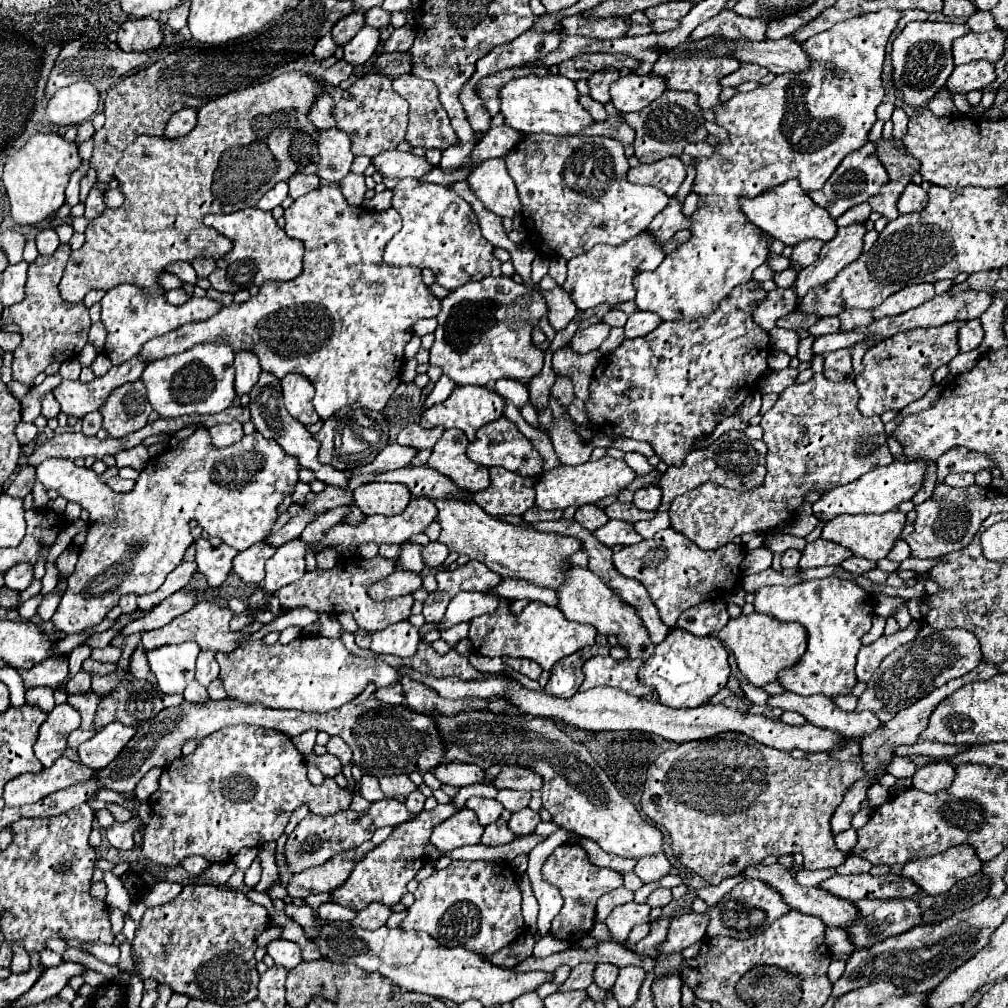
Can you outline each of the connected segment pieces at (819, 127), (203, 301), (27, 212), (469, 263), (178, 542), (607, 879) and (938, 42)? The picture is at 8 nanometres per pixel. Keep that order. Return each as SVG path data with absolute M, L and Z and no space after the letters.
M886 8L834 24L830 30L820 32L802 44L802 50L810 58L808 72L776 75L770 84L758 86L758 90L752 92L736 92L726 104L714 108L714 122L728 132L728 142L718 142L712 156L692 160L696 168L692 190L700 196L690 226L692 236L674 252L670 252L656 270L636 274L634 286L638 290L636 304L640 310L654 312L662 320L708 316L734 286L752 280L752 272L768 256L768 242L760 234L762 230L748 222L740 210L740 196L756 198L790 178L796 178L806 194L820 190L842 158L868 142L868 134L876 122L876 108L884 96L880 74L886 44L900 16L900 10Z
M120 284L112 290L108 290L106 296L102 298L102 324L108 330L104 354L110 358L112 364L126 362L128 358L132 358L140 352L144 342L148 342L156 336L168 334L168 332L180 328L182 324L210 318L220 308L222 308L220 302L214 302L210 298L196 298L196 296L192 296L182 306L172 306L172 304L168 304L164 294L150 296L148 292L144 294L144 288L140 290L140 286L136 286L136 284Z
M36 134L28 144L8 158L4 166L4 186L12 206L12 218L18 224L36 224L54 214L66 202L66 184L70 174L82 164L76 142L66 142L58 134Z
M414 178L400 180L392 188L392 206L402 216L404 226L386 246L384 260L388 264L430 268L436 282L448 290L486 276L500 276L502 262L492 256L494 246L480 234L474 210L450 186L432 186Z
M198 428L190 438L180 440L174 448L148 460L148 466L140 472L134 490L128 494L116 494L110 486L102 484L98 474L88 468L78 468L72 460L50 458L42 462L36 468L36 476L46 490L54 488L60 492L60 496L82 504L82 508L90 512L88 538L80 550L76 570L66 582L68 588L62 594L60 606L52 616L54 626L64 634L78 634L84 628L100 624L118 604L120 596L128 592L150 594L158 590L166 576L182 562L186 548L190 546L190 520L196 520L202 530L206 530L210 536L218 536L236 550L246 550L252 544L262 542L278 518L276 510L284 496L294 492L298 468L300 464L296 464L296 458L288 458L280 446L276 446L276 442L266 440L262 434L254 432L228 448L216 448L206 428Z
M562 844L558 846L546 860L546 864L542 866L542 876L546 882L554 884L564 900L562 910L558 912L558 916L552 920L552 930L550 934L558 940L568 940L570 944L580 940L582 936L586 936L590 932L590 928L594 926L594 908L596 908L596 900L622 886L622 874L610 868L598 868L594 864L590 864L586 852L580 846L572 846L572 844Z
M910 22L892 44L892 82L908 106L926 106L946 84L954 70L952 42L966 36L970 28L960 22Z

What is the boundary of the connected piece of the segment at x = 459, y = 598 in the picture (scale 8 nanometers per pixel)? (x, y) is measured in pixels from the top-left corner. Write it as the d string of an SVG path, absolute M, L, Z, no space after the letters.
M460 592L450 600L444 618L436 624L436 630L448 630L448 628L468 622L480 614L492 614L500 600L502 600L500 596L488 596L482 592L480 594Z

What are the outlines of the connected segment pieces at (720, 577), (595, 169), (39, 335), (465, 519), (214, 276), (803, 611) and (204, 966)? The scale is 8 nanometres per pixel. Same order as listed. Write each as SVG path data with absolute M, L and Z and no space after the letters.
M666 528L654 538L642 540L640 544L624 546L614 554L612 560L620 574L644 584L660 612L662 622L670 628L674 628L676 618L684 610L704 600L726 598L744 576L740 570L740 562L744 560L742 546L726 544L718 550L700 550L696 544L688 542L682 534L676 534L672 528Z
M528 134L510 150L506 166L514 178L522 202L522 218L530 246L544 256L560 256L570 260L588 252L596 244L624 244L648 228L658 212L668 206L668 196L652 186L634 186L626 180L628 160L624 146L606 136L568 136L552 138L552 134Z
M60 244L58 250L50 256L38 256L28 268L28 282L26 282L26 298L20 304L8 306L2 312L2 324L18 324L22 342L14 350L12 362L12 378L32 386L34 378L44 372L44 368L52 362L66 362L76 358L86 344L86 336L90 330L90 316L84 302L68 304L60 298L58 282L62 278L64 266L70 258L70 246Z
M448 496L432 500L438 508L436 522L440 524L438 542L446 544L458 554L468 554L472 560L486 564L492 572L504 578L524 578L536 586L546 586L556 590L564 580L568 564L562 562L566 556L580 550L580 542L570 536L560 536L552 532L538 532L532 526L514 526L498 518L488 516L476 502L468 502L460 496Z
M244 208L232 214L208 214L204 218L206 226L220 230L222 236L230 238L232 250L216 260L214 272L208 276L212 288L218 292L238 292L250 284L260 286L266 280L292 280L302 270L304 244L286 236L286 232L276 224L272 212L262 212L256 208Z
M824 578L824 580L810 580L796 586L762 586L754 592L754 610L770 614L782 622L798 622L808 632L808 646L804 656L790 668L782 670L778 674L778 684L790 692L796 692L800 696L810 694L824 694L828 698L834 698L838 694L850 694L856 680L854 666L856 666L856 654L862 648L860 638L870 630L872 618L874 618L874 598L860 586L856 586L850 580L840 578Z
M186 886L178 898L166 904L162 916L158 908L148 908L144 924L136 930L132 952L140 956L138 972L168 984L174 992L190 998L208 998L222 1006L238 1006L256 998L256 938L268 924L264 906L254 904L244 892L216 886Z

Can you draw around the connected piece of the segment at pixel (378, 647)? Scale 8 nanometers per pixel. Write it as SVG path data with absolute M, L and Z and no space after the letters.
M408 620L396 622L380 632L372 634L370 650L374 654L392 654L398 658L410 658L416 654L420 642L420 632Z

